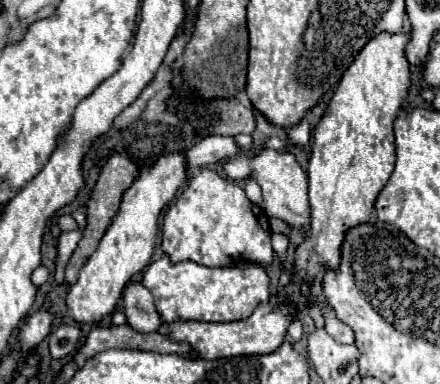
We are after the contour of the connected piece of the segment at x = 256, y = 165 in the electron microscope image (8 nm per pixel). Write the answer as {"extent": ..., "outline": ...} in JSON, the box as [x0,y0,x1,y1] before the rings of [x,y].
{"extent":[222,148,310,232],"outline":[[[260,148],[254,156],[246,156],[246,154],[236,154],[234,158],[226,160],[222,164],[222,172],[226,178],[240,182],[246,178],[252,178],[258,182],[260,190],[262,190],[262,210],[272,218],[280,218],[284,220],[288,226],[296,226],[302,232],[308,232],[310,226],[310,206],[308,206],[308,178],[302,172],[302,168],[298,166],[296,158],[292,152],[280,152],[280,150],[272,150],[272,148]]]}

